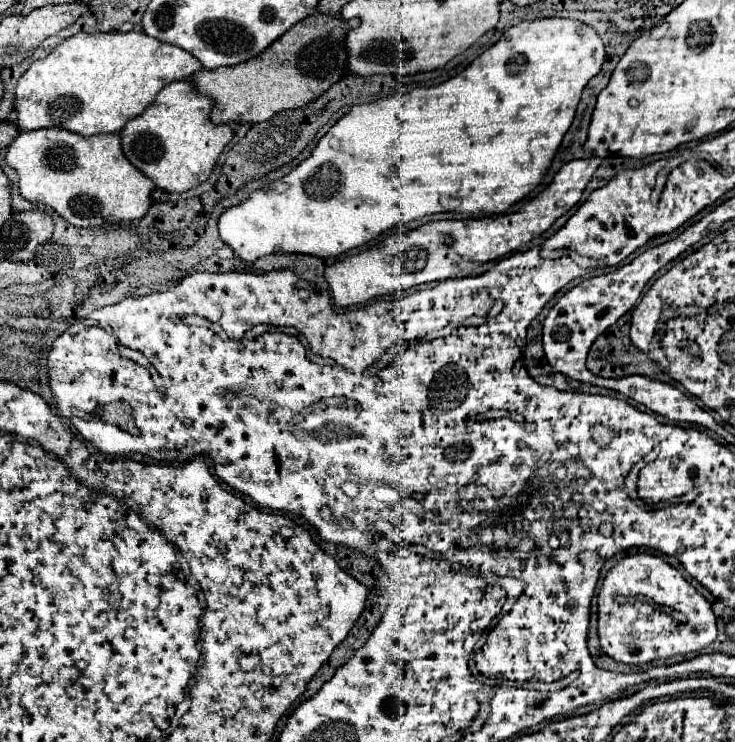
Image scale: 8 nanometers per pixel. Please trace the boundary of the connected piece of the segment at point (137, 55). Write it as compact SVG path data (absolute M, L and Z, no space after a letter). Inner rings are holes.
M77 33L65 39L61 45L57 45L57 49L53 49L45 59L35 61L29 67L29 71L19 79L15 93L15 109L19 113L17 125L21 131L33 131L55 125L75 131L83 137L97 133L119 133L129 119L141 115L155 101L157 93L167 83L189 79L201 69L203 65L195 57L191 57L191 53L179 49L177 45L169 45L165 41L149 37L147 33Z

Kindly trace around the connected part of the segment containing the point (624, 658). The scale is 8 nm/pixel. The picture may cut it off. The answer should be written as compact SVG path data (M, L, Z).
M651 553L621 559L603 579L597 595L601 649L615 661L641 665L679 653L699 651L717 637L707 599L669 563Z

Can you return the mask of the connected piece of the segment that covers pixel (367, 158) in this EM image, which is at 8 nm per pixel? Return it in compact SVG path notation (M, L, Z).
M559 17L523 21L515 27L511 27L501 41L497 41L493 47L489 47L467 69L463 69L459 75L455 75L453 79L449 79L441 85L417 87L405 95L393 95L393 97L379 99L379 101L373 101L367 105L355 105L345 117L341 117L323 135L323 139L317 143L313 155L309 159L305 159L285 179L273 183L273 189L259 189L239 207L227 209L219 217L219 235L235 251L235 255L247 263L253 263L259 257L265 257L269 253L305 253L305 255L313 255L313 257L337 257L341 253L347 253L355 247L369 243L379 233L383 233L399 223L423 219L433 213L443 213L443 211L455 211L455 213L467 213L467 215L505 213L511 205L521 201L525 195L529 195L541 183L547 167L553 161L555 151L559 149L559 145L563 141L563 135L571 127L571 121L575 117L575 109L577 109L577 103L579 103L579 97L581 97L585 85L601 71L603 61L605 61L605 47L601 43L601 37L595 33L595 29L587 27L585 23L573 21L573 19L559 19Z

